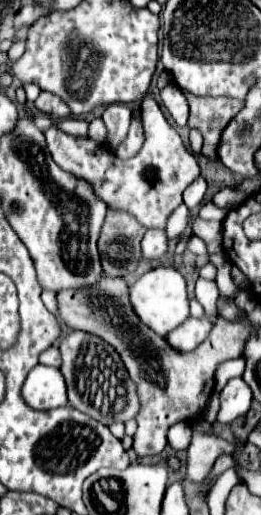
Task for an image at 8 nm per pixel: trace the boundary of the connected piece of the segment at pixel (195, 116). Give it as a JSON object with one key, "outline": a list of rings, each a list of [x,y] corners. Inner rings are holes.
{"outline":[[[184,91],[184,95],[190,103],[190,129],[198,129],[204,137],[202,153],[206,157],[216,157],[220,133],[242,109],[244,101],[232,97],[196,97],[188,91]]]}

